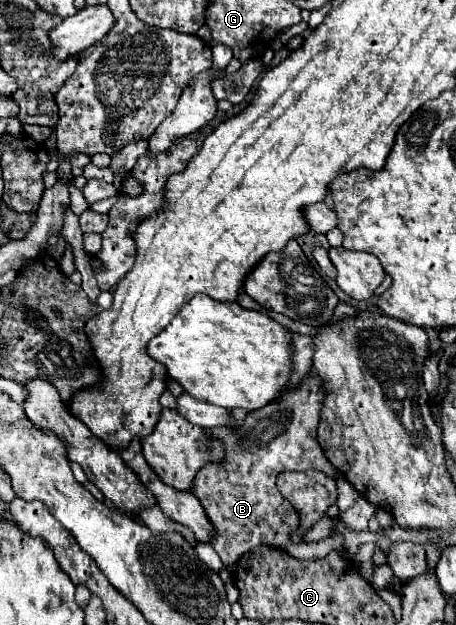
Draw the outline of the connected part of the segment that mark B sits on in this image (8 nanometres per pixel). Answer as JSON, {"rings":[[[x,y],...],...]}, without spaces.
{"rings":[[[311,374],[295,392],[287,392],[279,402],[249,412],[237,430],[231,426],[213,428],[213,438],[225,448],[225,458],[221,464],[205,464],[197,472],[191,492],[199,498],[209,522],[213,524],[211,546],[225,566],[235,564],[241,554],[259,544],[285,548],[299,560],[325,558],[331,550],[344,548],[341,536],[294,544],[291,534],[299,528],[299,516],[275,486],[277,476],[285,470],[321,470],[331,478],[337,474],[317,444],[321,404],[321,380]]]}

